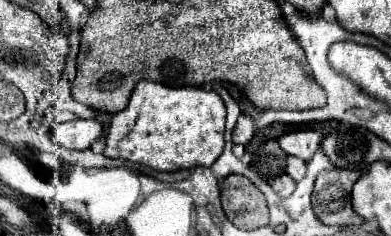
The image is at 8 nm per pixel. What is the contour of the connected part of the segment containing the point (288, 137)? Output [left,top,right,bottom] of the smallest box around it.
[278,130,322,160]

